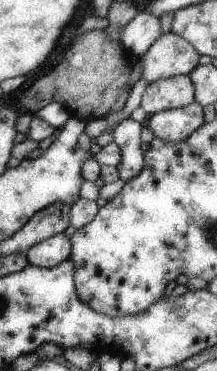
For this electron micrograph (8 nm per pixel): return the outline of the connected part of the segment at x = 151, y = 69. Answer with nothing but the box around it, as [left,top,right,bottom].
[140,31,199,84]

